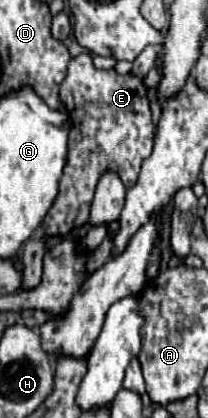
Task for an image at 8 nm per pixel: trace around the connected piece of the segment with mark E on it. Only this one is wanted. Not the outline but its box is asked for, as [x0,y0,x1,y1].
[42,54,154,236]

